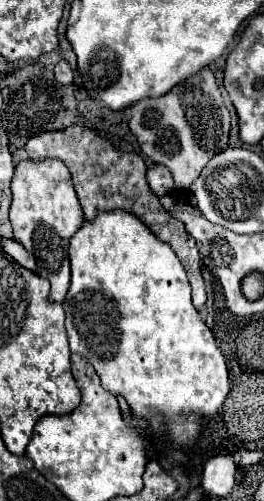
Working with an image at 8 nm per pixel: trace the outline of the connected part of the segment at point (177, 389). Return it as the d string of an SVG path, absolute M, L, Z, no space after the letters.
M104 212L96 216L94 222L84 220L82 228L70 238L68 252L72 282L62 306L66 312L70 350L92 362L102 388L116 398L124 398L130 412L150 424L150 434L166 438L164 456L170 466L186 466L190 448L200 440L208 420L222 408L230 386L224 356L216 346L214 334L192 306L184 266L172 248L154 238L136 216L130 216L130 212Z

